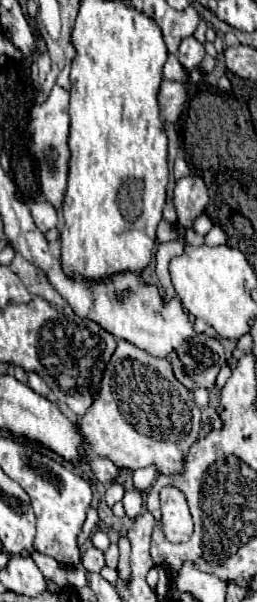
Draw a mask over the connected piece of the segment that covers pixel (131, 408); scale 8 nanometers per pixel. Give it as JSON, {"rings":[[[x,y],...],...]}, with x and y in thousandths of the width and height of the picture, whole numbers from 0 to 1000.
{"rings":[[[471,563],[362,676],[307,696],[307,713],[339,746],[432,762],[463,779],[533,782],[603,772],[619,789],[681,789],[712,782],[712,762],[767,733],[782,683],[728,643],[681,630],[658,596],[572,590],[572,583]]]}

